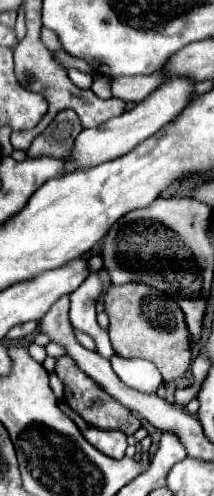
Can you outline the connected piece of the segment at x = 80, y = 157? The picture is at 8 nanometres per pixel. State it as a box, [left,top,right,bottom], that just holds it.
[65,78,193,172]

